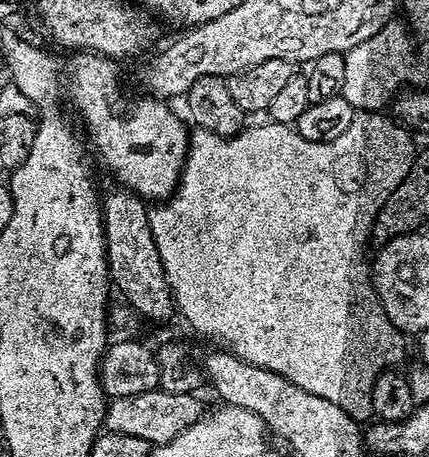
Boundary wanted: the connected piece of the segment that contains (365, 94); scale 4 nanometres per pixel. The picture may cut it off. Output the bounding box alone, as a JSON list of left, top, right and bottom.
[340,22,411,113]

